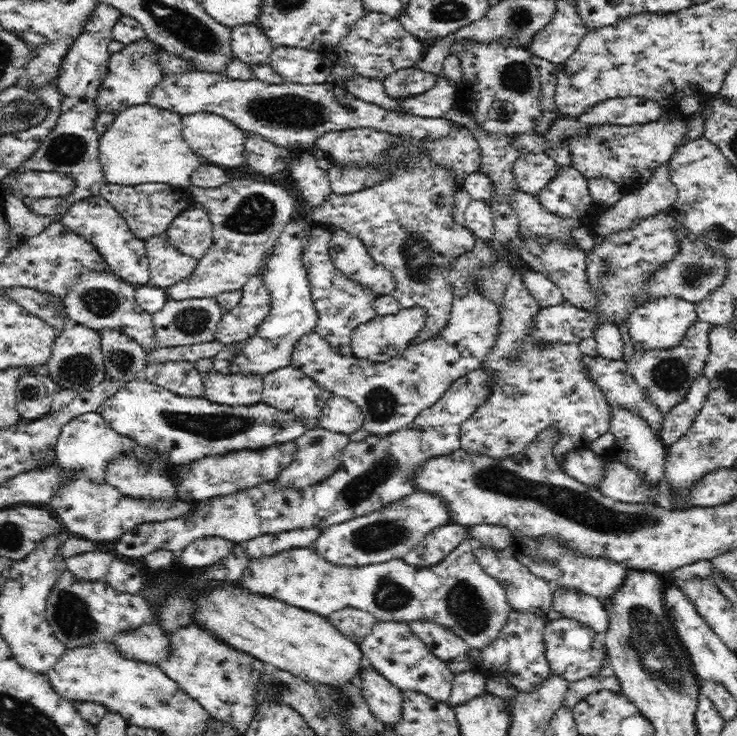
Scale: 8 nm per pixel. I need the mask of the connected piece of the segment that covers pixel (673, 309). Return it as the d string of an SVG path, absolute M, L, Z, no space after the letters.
M659 298L656 301L648 301L643 307L633 310L625 319L627 327L634 343L634 349L641 353L648 351L662 352L674 350L684 342L688 329L698 320L695 304L681 298Z

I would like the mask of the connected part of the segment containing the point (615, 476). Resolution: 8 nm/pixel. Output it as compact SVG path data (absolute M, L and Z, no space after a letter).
M617 460L607 461L607 473L600 486L600 492L615 501L640 503L645 487L641 486L636 472L620 464Z

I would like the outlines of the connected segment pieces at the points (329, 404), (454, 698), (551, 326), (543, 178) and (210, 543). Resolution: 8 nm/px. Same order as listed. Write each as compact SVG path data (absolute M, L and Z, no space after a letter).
M333 394L325 404L319 426L350 434L362 426L362 411L350 398Z
M464 670L454 674L449 705L454 708L486 691L487 675L480 670Z
M564 301L562 305L542 308L535 320L535 332L537 338L548 340L560 340L562 342L580 343L582 338L592 337L592 313L574 308Z
M546 151L526 152L512 162L512 176L518 189L538 195L556 168L556 161Z
M202 537L196 539L180 554L180 562L183 568L205 567L214 562L218 562L222 556L228 554L233 542L230 539L222 537Z

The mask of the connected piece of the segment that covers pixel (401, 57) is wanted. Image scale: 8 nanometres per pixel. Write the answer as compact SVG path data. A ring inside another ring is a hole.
M366 12L334 48L333 54L335 57L332 56L331 61L337 78L336 84L339 84L346 74L362 74L383 81L394 72L417 67L425 55L424 44L419 37L402 27L397 17L381 12Z

